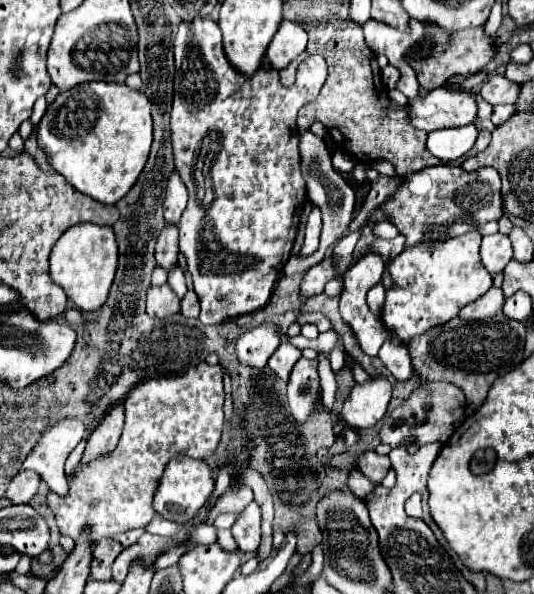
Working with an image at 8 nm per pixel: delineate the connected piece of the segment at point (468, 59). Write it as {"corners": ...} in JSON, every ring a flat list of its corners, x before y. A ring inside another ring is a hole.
{"corners":[[429,26,425,30,429,30,435,36,435,40,439,42,439,46,435,48,435,52,427,60,411,64,413,70,417,72,421,88,433,90,433,88,443,86,447,80,453,80,457,76,469,76,469,74,475,74,479,70,485,70,485,66,489,64,489,60,495,54,495,46,491,44,491,38,487,38,483,34,483,26,481,28,469,28,469,30,463,30,463,32,457,32,457,34,453,34,451,40,445,36,445,30,437,28,437,26]]}

